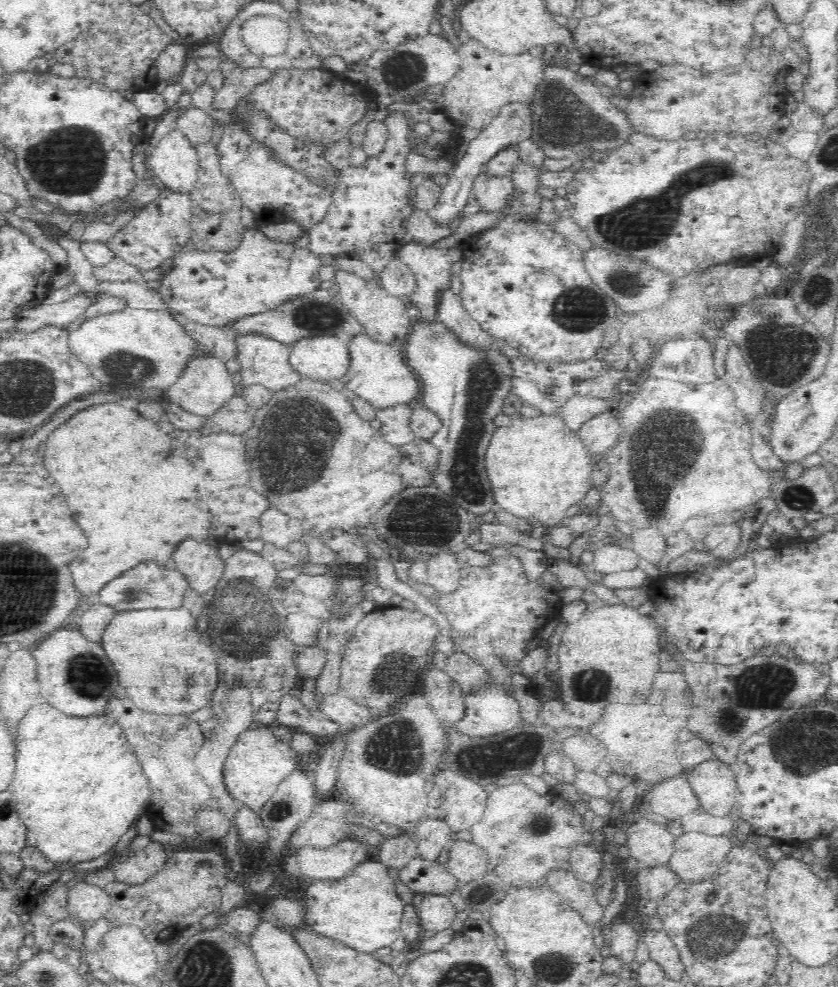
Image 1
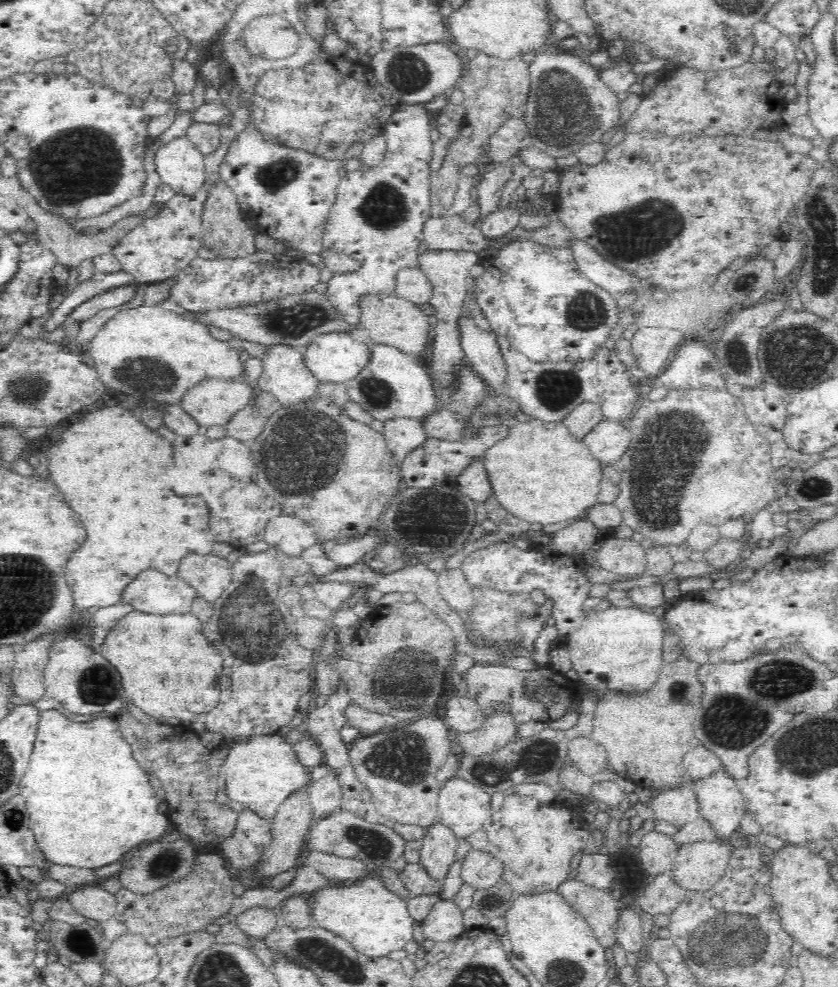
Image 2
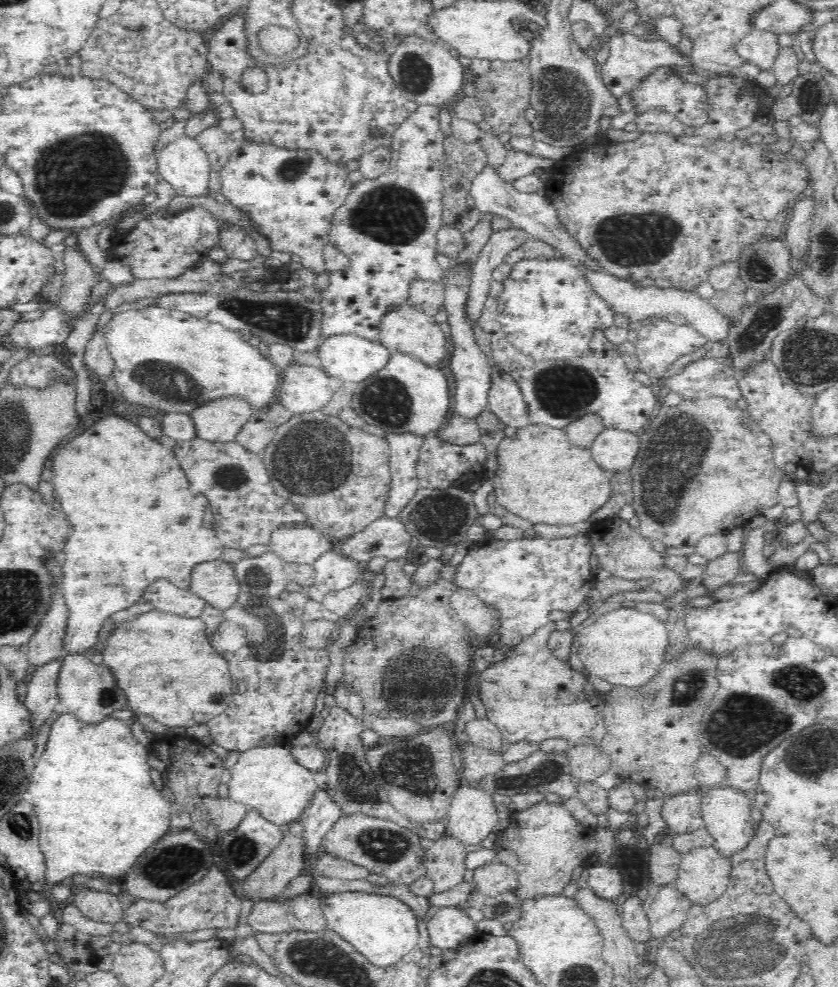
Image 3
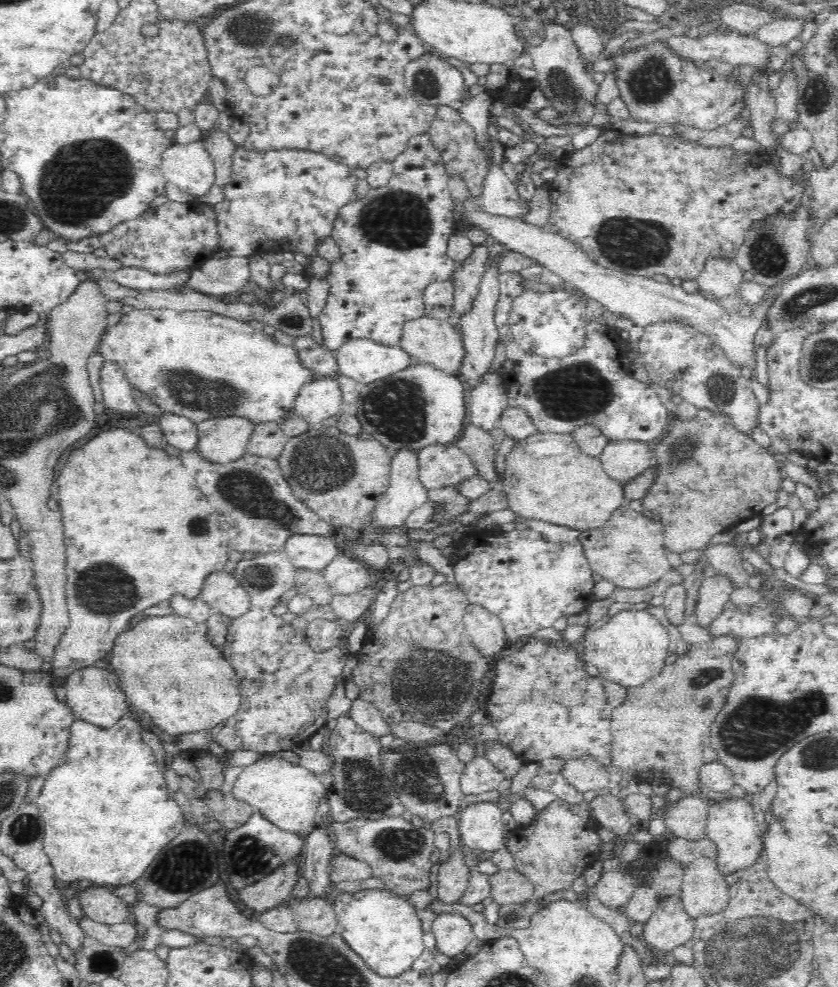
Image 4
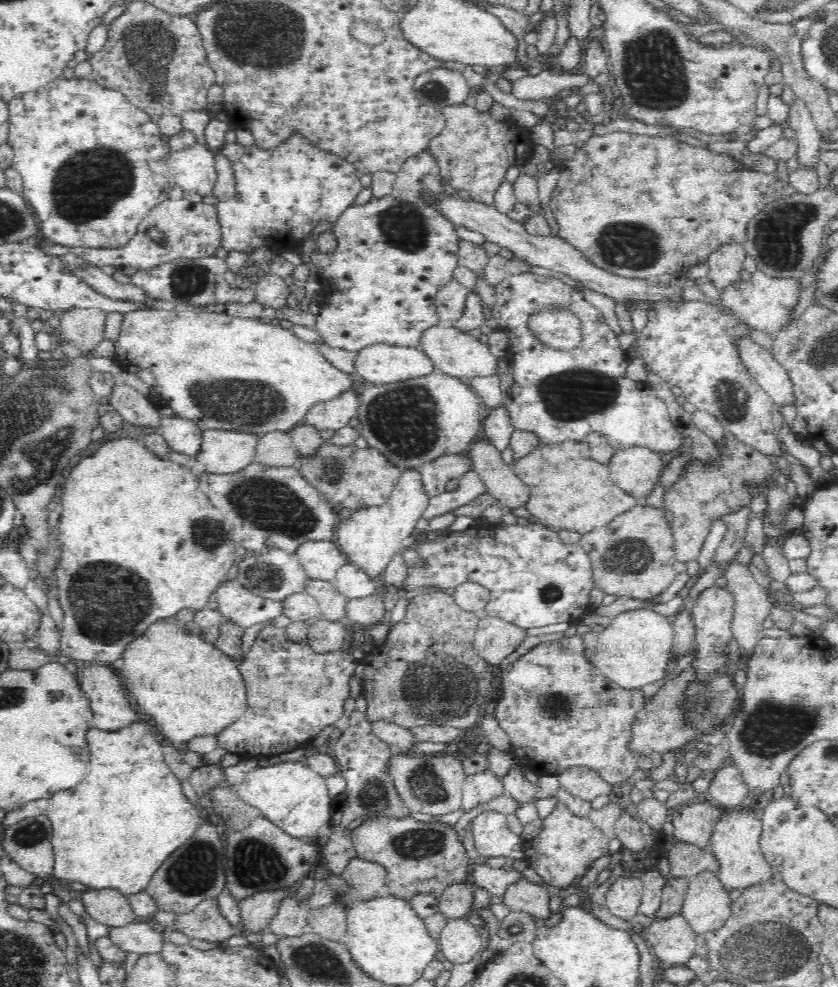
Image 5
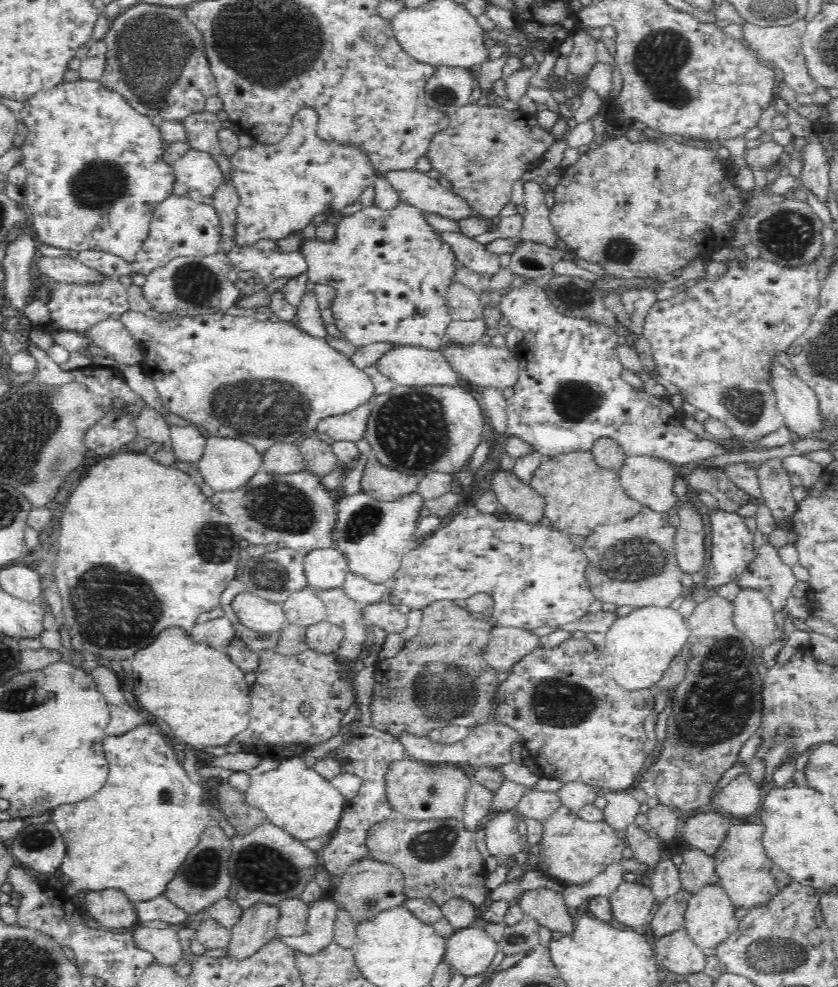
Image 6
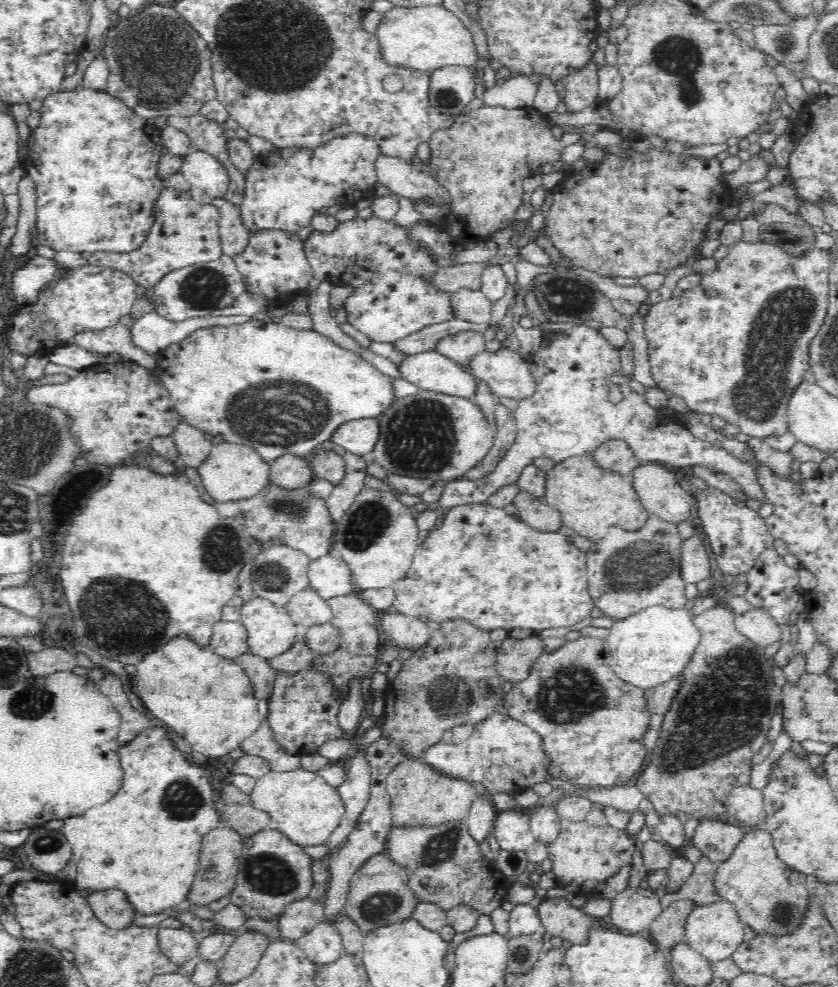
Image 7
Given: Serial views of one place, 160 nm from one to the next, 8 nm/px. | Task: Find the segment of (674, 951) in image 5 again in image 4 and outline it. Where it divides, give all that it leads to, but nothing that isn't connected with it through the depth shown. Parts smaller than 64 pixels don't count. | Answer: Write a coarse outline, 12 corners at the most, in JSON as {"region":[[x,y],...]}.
{"region":[[678,894],[659,895],[641,940],[672,952],[693,935]]}

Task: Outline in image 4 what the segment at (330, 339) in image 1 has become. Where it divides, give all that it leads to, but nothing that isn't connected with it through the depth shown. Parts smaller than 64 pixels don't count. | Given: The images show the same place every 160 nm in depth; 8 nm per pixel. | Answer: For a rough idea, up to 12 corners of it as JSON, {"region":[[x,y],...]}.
{"region":[[354,338],[334,351],[337,373],[371,384],[412,362],[400,346]]}

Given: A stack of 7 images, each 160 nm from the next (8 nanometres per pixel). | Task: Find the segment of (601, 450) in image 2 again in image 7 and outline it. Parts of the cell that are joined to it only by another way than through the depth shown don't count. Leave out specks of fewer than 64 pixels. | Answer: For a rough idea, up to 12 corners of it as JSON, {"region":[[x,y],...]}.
{"region":[[640,461],[631,487],[648,512],[690,521],[692,493],[661,464]]}

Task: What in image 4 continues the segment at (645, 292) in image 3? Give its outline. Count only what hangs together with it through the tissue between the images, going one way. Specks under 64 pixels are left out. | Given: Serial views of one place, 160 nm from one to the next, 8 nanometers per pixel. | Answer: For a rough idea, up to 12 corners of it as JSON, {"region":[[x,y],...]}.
{"region":[[466,212],[605,310],[689,325],[734,366],[756,367],[764,306],[746,316],[703,292],[610,270],[522,219]]}

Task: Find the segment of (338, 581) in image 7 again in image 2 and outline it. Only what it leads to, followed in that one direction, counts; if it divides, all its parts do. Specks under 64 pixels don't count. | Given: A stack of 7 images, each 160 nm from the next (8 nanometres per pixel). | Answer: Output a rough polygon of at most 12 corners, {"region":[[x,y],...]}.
{"region":[[294,516],[266,524],[270,548],[300,554],[319,539]]}

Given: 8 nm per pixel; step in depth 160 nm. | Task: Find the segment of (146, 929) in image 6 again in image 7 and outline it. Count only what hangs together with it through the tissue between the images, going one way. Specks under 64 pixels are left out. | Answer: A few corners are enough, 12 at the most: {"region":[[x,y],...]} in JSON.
{"region":[[158,928],[158,949],[178,966],[198,956],[191,932]]}

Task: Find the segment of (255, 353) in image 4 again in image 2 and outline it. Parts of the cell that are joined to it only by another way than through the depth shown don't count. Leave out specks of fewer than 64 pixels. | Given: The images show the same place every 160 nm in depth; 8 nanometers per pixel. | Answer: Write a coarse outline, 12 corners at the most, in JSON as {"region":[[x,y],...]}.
{"region":[[174,306],[118,311],[86,342],[102,382],[124,358],[164,362],[178,402],[204,376],[244,366]]}

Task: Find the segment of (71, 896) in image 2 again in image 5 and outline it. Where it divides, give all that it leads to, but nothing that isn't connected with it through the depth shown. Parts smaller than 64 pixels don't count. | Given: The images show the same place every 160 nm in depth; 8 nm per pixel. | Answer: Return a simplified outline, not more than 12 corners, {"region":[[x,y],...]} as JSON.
{"region":[[116,889],[78,894],[100,924],[123,927],[136,917],[127,895]]}

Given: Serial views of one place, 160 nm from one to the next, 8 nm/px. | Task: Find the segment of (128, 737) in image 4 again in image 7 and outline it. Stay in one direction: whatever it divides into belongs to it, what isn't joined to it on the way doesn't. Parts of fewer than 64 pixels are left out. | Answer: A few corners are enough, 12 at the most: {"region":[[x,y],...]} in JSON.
{"region":[[150,725],[120,790],[64,820],[76,878],[184,904],[224,779]]}

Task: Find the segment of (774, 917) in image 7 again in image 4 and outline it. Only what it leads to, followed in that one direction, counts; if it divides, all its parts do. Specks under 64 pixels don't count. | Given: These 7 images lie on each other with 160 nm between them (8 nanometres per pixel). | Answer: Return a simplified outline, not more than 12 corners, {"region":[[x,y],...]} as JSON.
{"region":[[748,798],[710,802],[706,837],[723,876],[763,859]]}

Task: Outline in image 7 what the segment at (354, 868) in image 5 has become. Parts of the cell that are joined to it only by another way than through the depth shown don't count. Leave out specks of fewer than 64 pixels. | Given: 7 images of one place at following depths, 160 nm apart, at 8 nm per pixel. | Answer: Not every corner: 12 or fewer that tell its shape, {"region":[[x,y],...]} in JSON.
{"region":[[385,854],[351,876],[344,912],[365,934],[411,916],[407,869]]}

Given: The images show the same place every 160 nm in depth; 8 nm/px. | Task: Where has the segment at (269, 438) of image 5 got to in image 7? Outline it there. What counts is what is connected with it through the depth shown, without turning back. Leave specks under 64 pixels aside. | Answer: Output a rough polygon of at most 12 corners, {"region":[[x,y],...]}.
{"region":[[284,452],[270,462],[268,478],[282,488],[308,485],[304,458]]}

